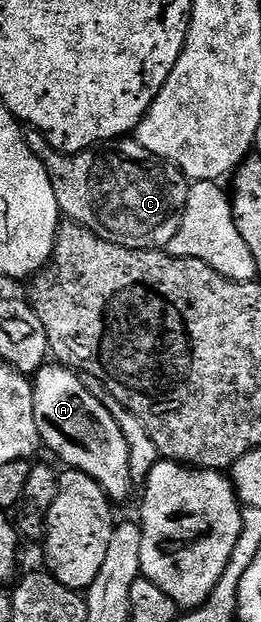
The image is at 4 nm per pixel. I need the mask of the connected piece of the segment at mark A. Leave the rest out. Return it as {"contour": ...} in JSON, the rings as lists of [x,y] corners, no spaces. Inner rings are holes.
{"contour":[[[45,365],[40,369],[40,371],[35,372],[33,376],[33,386],[35,388],[35,396],[33,397],[33,409],[35,410],[35,416],[37,417],[37,429],[39,430],[39,442],[44,448],[48,447],[61,462],[67,463],[66,465],[70,470],[80,471],[85,473],[89,477],[93,477],[93,481],[97,481],[97,485],[101,485],[101,489],[107,498],[112,501],[118,501],[118,499],[123,499],[131,491],[131,486],[133,486],[133,480],[131,478],[131,466],[129,465],[129,445],[125,441],[125,437],[121,433],[121,429],[117,425],[117,421],[113,416],[111,416],[111,410],[105,406],[102,401],[95,396],[92,391],[85,389],[82,378],[70,366],[67,365]]]}

